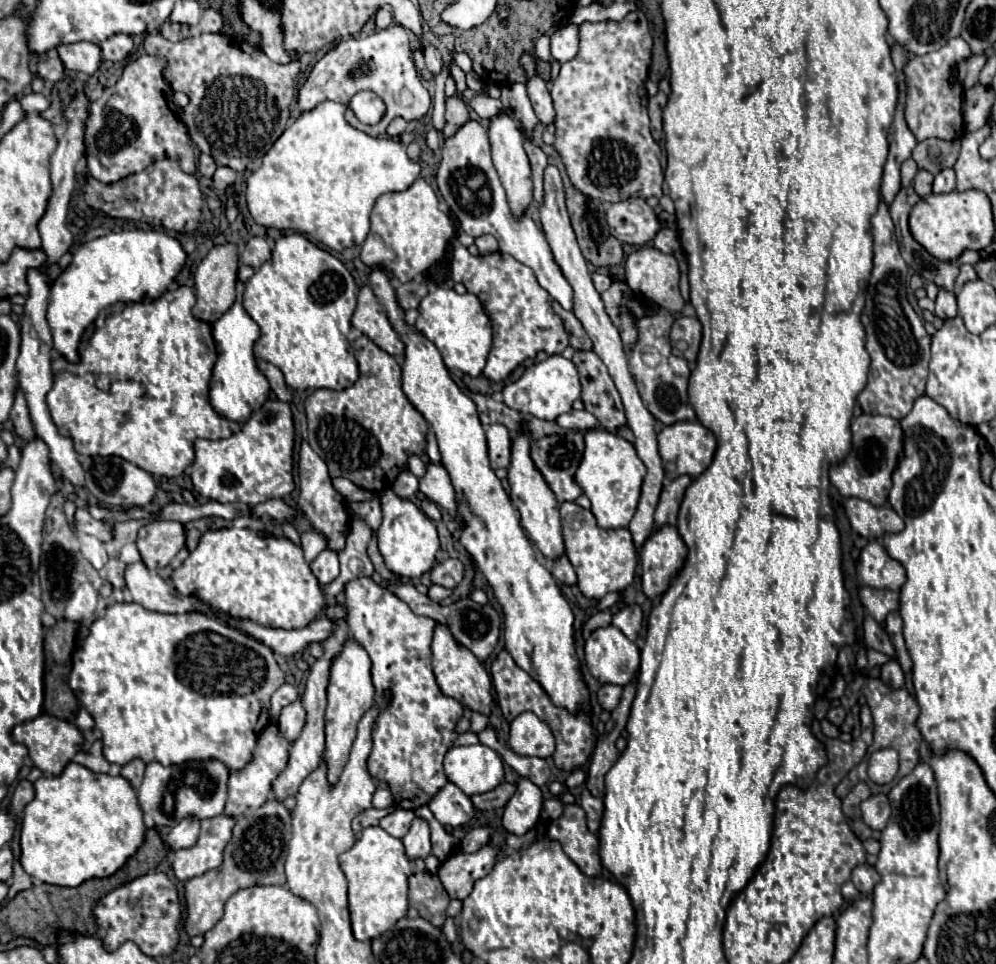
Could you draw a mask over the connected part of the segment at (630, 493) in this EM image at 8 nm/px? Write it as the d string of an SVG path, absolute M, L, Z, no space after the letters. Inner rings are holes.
M595 429L585 433L585 453L575 473L575 481L589 497L591 511L601 529L625 529L629 525L639 503L639 493L645 473L647 469L643 461L637 457L635 447L627 439L609 433L605 429Z

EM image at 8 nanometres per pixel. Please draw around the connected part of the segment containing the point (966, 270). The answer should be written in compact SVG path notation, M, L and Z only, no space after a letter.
M961 265L961 273L957 277L957 287L963 287L967 281L975 281L977 279L977 271L973 265Z

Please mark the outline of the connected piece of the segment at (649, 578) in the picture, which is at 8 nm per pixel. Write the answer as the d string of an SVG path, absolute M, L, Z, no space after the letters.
M673 525L657 527L651 537L641 545L639 563L641 563L641 587L649 599L661 595L669 579L677 575L685 563L687 547L681 541Z

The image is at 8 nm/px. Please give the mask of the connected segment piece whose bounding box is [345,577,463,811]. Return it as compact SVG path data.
M359 577L345 585L345 603L347 603L347 625L357 643L361 643L371 657L371 675L377 691L389 689L393 691L391 703L381 711L373 729L373 751L369 755L369 771L373 777L387 781L391 793L395 797L395 805L401 809L419 809L431 801L441 785L447 783L447 775L443 771L445 753L451 749L457 733L453 731L455 723L463 715L463 707L459 701L445 697L435 681L431 667L431 641L437 621L429 617L415 615L403 601L397 597L383 597L385 589L377 585L371 577Z

